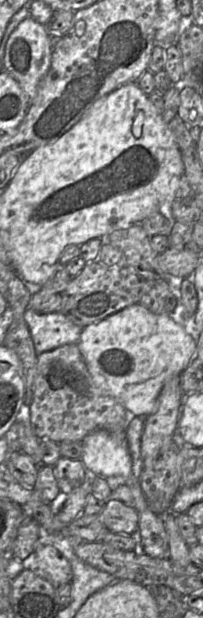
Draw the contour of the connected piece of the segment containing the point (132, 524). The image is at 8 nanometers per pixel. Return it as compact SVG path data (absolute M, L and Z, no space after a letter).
M109 498L101 513L100 521L110 531L117 534L133 534L138 529L138 512L120 500Z

